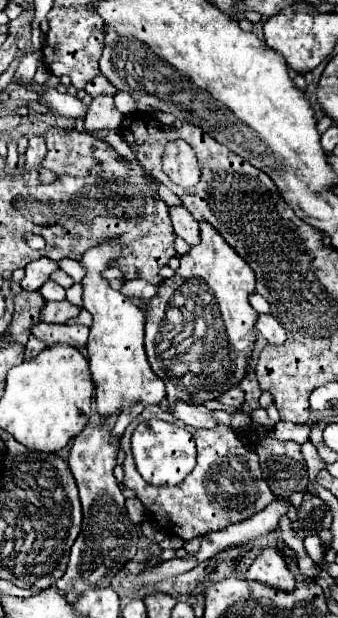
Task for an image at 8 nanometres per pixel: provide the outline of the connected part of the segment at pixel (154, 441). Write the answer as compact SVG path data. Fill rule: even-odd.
M150 419L136 427L132 433L132 453L138 473L150 485L178 485L180 479L184 479L196 465L196 447L192 435L186 429L162 419Z

